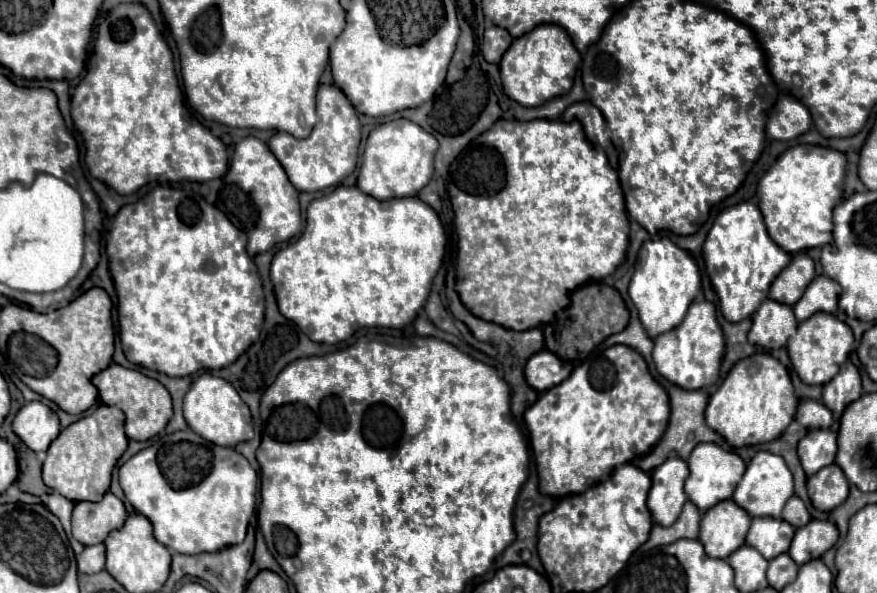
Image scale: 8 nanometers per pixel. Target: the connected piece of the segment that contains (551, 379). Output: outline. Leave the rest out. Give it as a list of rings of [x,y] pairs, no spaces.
[[[540,350],[536,352],[536,356],[532,356],[524,368],[524,374],[526,374],[526,380],[528,384],[538,390],[538,392],[544,392],[560,382],[564,382],[570,372],[572,372],[572,364],[558,358],[556,354],[552,354],[550,350]]]

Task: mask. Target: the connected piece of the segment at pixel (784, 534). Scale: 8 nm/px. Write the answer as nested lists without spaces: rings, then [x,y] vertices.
[[[752,518],[752,526],[746,536],[746,544],[756,548],[766,560],[788,552],[794,536],[794,526],[780,518]]]

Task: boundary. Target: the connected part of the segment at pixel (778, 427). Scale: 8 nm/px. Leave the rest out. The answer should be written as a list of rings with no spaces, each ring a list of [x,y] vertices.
[[[756,352],[738,360],[706,406],[706,424],[726,438],[730,446],[752,446],[778,438],[794,418],[798,398],[792,380],[776,358]]]

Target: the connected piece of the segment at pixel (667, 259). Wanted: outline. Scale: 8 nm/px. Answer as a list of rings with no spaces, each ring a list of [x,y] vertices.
[[[666,236],[660,240],[646,240],[642,244],[642,254],[642,272],[634,272],[628,286],[628,296],[634,302],[646,332],[656,338],[660,332],[668,332],[668,328],[676,328],[676,324],[684,320],[690,302],[700,290],[700,272],[692,256]]]

